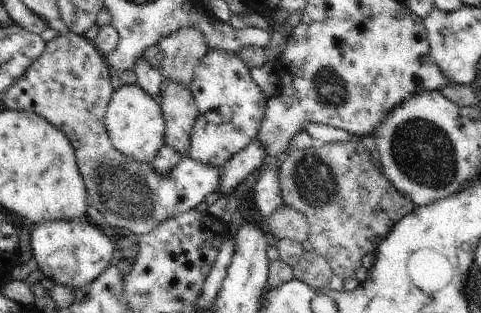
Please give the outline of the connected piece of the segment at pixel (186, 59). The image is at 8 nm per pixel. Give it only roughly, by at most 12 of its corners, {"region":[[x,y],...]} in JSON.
{"region":[[188,25],[158,43],[164,80],[189,87],[209,49],[204,33]]}

